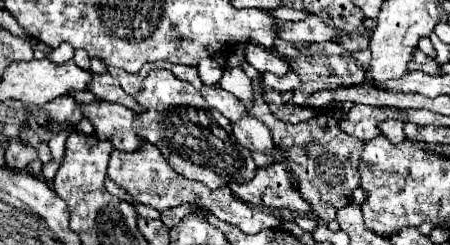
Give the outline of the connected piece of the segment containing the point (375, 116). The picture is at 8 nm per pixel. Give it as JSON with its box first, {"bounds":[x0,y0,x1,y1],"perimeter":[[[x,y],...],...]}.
{"bounds":[338,106,406,140],"perimeter":[[[354,106],[346,112],[346,116],[338,122],[338,126],[360,138],[360,140],[372,140],[376,138],[380,132],[378,132],[378,124],[382,120],[388,120],[388,118],[400,118],[400,120],[406,120],[404,112],[398,110],[398,108],[392,108],[392,106],[386,106],[386,108],[378,108],[378,106]]]}

